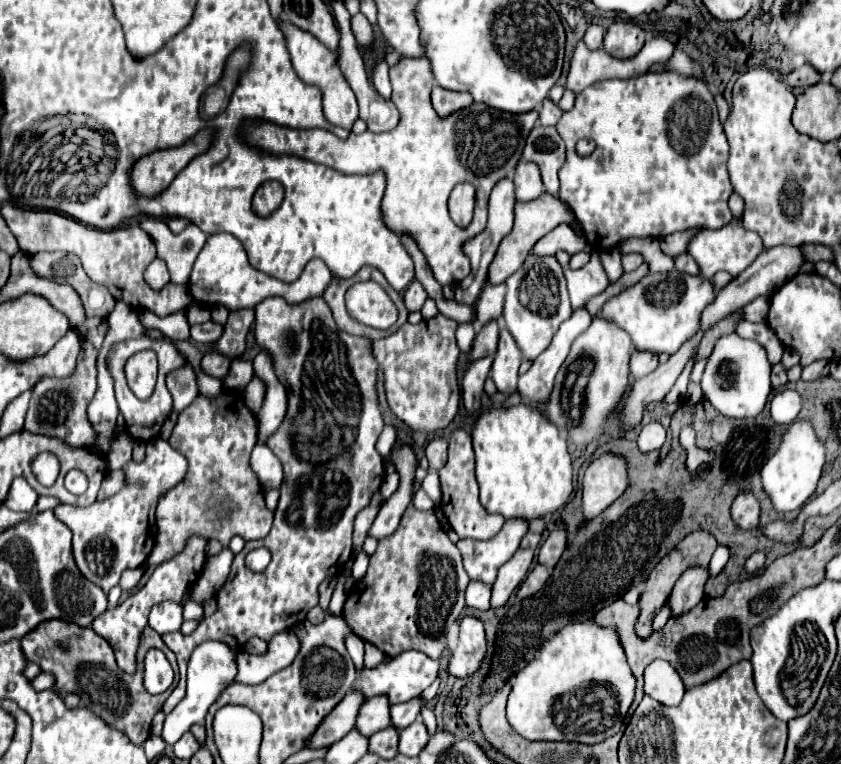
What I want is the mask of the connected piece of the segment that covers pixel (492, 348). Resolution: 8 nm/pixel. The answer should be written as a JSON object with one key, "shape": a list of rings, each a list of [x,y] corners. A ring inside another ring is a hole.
{"shape":[[[492,320],[476,334],[470,350],[470,360],[478,360],[484,356],[494,356],[498,344],[498,324]]]}

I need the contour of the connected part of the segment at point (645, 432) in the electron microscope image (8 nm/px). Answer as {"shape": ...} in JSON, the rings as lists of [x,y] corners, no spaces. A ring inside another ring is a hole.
{"shape":[[[650,422],[640,432],[638,448],[640,448],[640,452],[658,450],[664,444],[664,438],[666,438],[666,430],[662,428],[662,424],[660,422]]]}

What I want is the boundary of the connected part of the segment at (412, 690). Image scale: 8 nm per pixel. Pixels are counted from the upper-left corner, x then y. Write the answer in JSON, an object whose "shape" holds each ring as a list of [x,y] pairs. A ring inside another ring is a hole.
{"shape":[[[408,650],[402,652],[400,656],[392,658],[388,664],[380,662],[376,668],[362,668],[352,690],[360,692],[364,700],[370,700],[374,696],[386,696],[390,704],[400,704],[416,698],[422,690],[426,690],[438,676],[438,662],[426,656],[424,652],[418,650]]]}

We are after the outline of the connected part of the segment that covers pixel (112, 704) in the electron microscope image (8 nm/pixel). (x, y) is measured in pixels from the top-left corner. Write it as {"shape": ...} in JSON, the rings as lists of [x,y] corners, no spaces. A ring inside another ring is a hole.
{"shape":[[[46,620],[38,624],[32,632],[22,638],[22,650],[28,662],[36,662],[42,672],[52,672],[56,676],[56,690],[60,694],[74,692],[82,698],[84,706],[90,708],[98,718],[102,718],[108,726],[124,732],[136,746],[142,746],[150,736],[150,724],[158,710],[162,710],[164,700],[177,686],[180,676],[175,654],[162,642],[161,635],[156,634],[150,626],[144,628],[140,634],[140,650],[136,658],[136,672],[126,674],[118,668],[112,646],[102,638],[96,636],[90,628],[80,628],[78,624],[66,624],[64,620]],[[148,648],[156,648],[164,652],[169,658],[174,670],[174,682],[158,696],[144,692],[142,674],[144,674],[144,652]]]}

